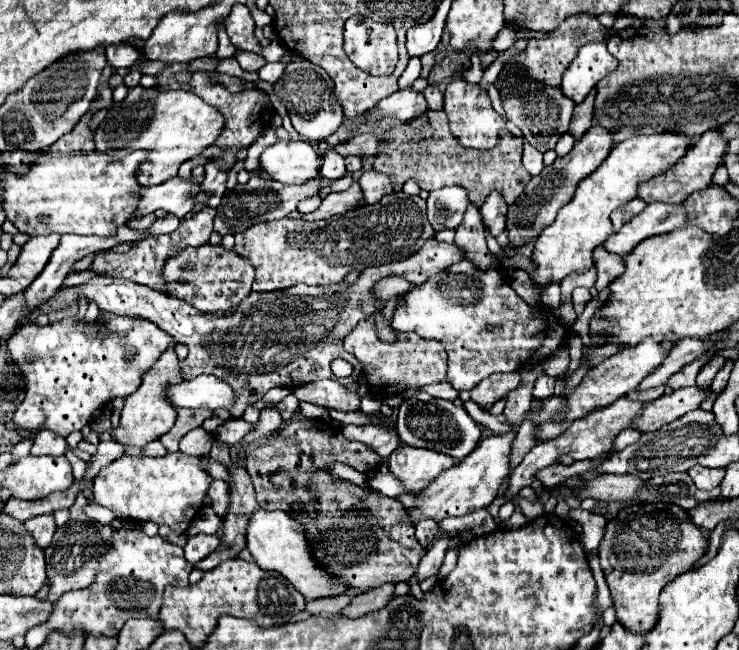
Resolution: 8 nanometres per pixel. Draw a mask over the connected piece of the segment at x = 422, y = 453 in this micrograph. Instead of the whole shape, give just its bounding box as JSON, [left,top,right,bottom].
[388,446,454,492]

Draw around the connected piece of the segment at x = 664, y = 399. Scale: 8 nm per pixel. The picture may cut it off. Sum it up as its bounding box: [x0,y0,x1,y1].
[634,386,706,432]

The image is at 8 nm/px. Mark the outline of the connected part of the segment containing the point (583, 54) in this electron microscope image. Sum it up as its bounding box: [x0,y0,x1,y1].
[562,42,618,104]

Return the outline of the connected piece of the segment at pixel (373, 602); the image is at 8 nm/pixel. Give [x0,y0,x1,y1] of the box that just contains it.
[340,584,394,618]

